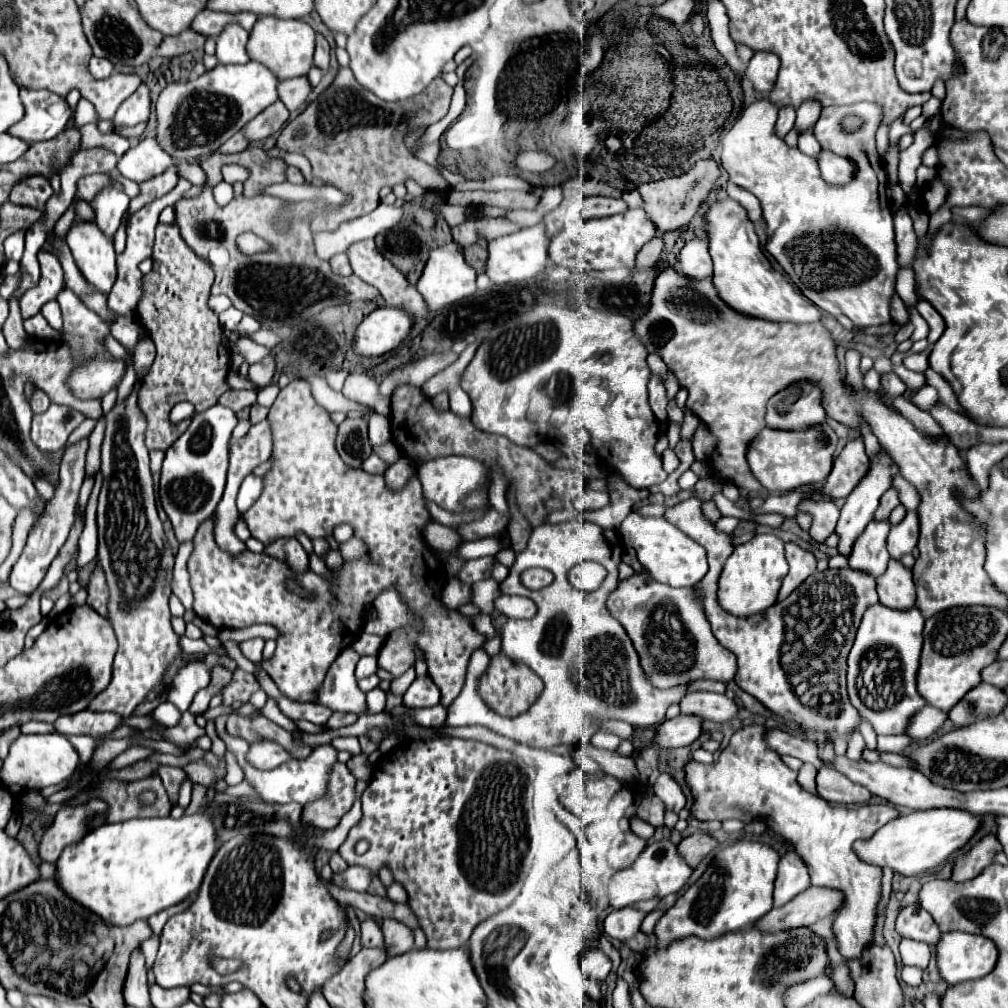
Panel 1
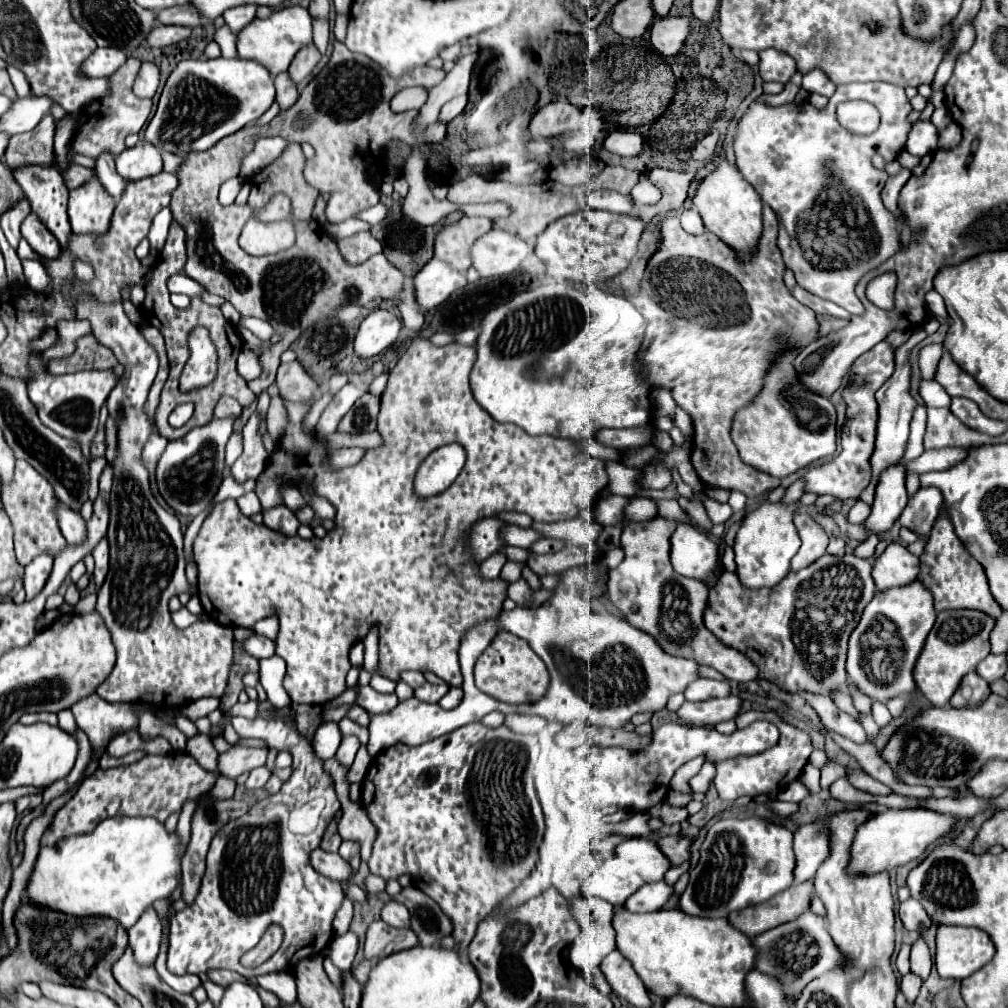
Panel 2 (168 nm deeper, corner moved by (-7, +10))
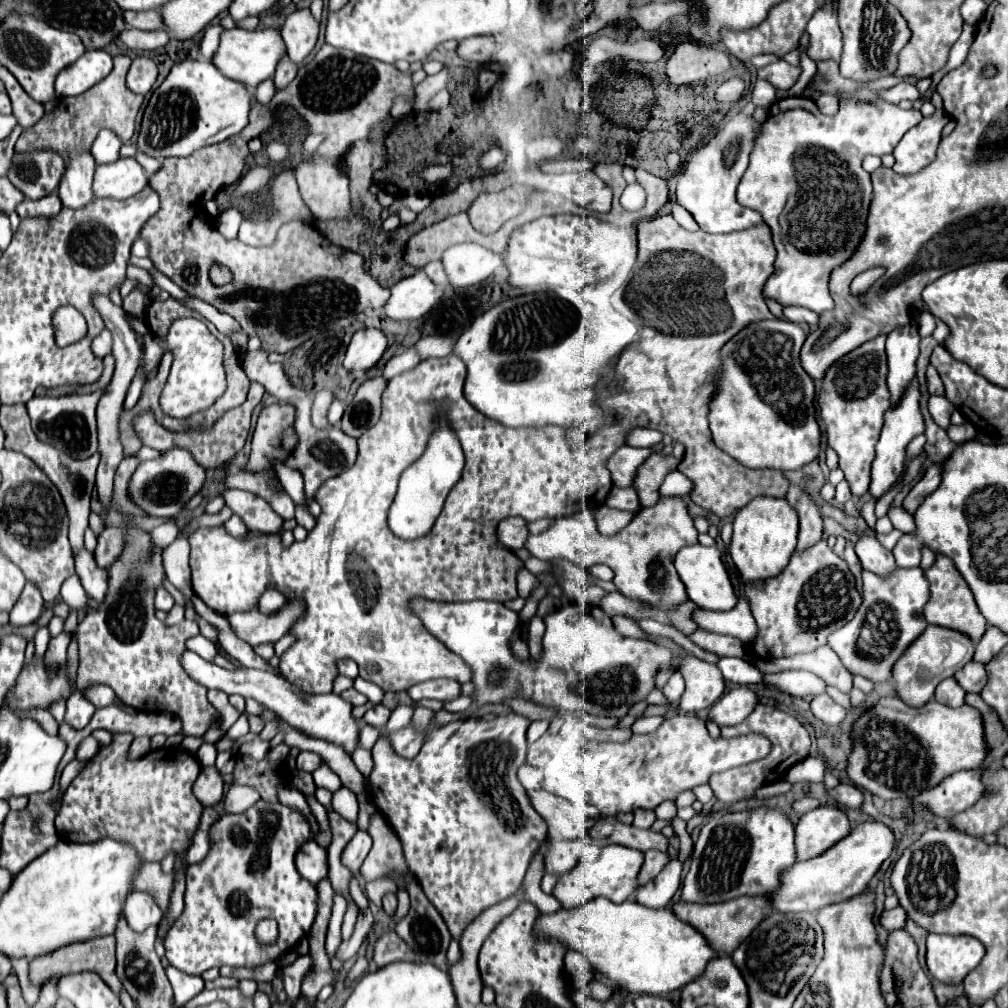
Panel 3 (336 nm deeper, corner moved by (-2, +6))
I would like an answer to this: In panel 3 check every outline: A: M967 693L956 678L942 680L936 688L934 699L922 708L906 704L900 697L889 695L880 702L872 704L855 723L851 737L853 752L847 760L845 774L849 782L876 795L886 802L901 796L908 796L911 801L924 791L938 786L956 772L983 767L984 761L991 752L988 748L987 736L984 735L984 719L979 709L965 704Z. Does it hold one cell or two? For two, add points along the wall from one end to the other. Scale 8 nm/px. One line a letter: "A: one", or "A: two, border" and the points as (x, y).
A: two, border (934, 699), (950, 707), (959, 707), (964, 702)

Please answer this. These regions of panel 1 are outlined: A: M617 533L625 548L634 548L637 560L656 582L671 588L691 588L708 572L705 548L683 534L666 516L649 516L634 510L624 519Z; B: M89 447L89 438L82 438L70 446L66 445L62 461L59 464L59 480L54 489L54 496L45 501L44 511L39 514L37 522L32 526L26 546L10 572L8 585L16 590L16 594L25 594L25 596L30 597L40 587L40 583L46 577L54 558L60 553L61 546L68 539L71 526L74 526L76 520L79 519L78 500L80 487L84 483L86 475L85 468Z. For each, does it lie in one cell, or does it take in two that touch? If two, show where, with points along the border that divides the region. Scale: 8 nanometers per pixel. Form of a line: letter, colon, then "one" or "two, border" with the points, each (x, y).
A: one
B: one

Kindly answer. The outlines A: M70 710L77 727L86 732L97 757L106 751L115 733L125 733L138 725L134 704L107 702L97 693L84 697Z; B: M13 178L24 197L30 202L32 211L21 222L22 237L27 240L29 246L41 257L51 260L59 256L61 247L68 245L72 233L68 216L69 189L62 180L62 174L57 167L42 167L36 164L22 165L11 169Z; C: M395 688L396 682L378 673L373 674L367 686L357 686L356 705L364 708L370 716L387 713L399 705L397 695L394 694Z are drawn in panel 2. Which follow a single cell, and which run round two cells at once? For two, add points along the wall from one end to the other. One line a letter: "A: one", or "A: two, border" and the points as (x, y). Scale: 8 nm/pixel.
A: one
B: two, border (31, 211), (41, 220), (62, 246)
C: two, border (368, 685), (377, 691), (393, 693)

